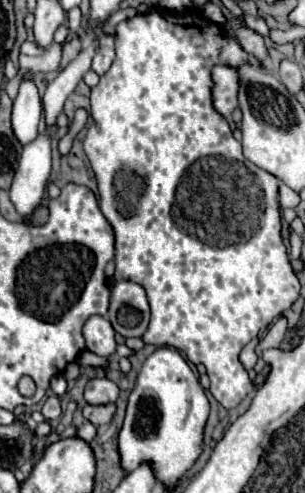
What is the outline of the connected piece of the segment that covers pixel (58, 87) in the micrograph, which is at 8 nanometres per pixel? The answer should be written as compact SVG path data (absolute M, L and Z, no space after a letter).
M87 41L79 53L77 59L73 59L67 69L63 69L57 79L53 83L49 83L45 95L43 95L43 107L45 107L45 117L47 117L47 125L55 125L57 115L63 109L63 103L67 99L67 95L75 89L75 85L81 81L83 73L89 71L91 67L91 57L95 53L95 43L97 41Z

